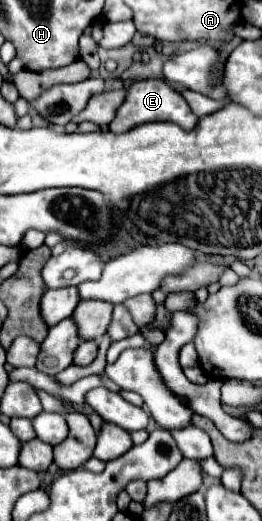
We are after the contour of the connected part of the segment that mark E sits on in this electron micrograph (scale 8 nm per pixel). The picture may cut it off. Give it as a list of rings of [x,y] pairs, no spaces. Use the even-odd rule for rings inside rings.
[[[137,80],[129,86],[127,98],[119,106],[115,120],[109,124],[109,130],[115,134],[121,134],[121,132],[129,132],[141,124],[147,124],[147,122],[175,122],[183,130],[193,130],[193,126],[197,126],[199,118],[191,112],[185,98],[179,92],[171,90],[163,80]]]

